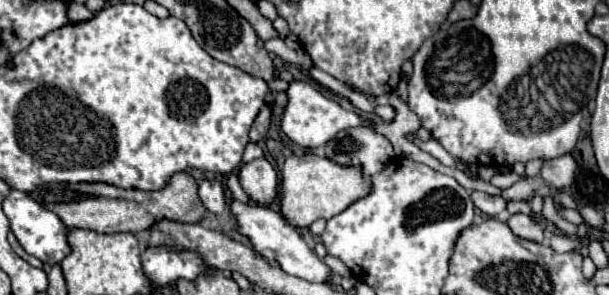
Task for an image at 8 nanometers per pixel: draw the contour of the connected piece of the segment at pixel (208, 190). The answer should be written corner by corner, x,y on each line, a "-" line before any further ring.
205,178
199,182
199,198
203,206
213,214
221,214
227,208
225,186
217,178

